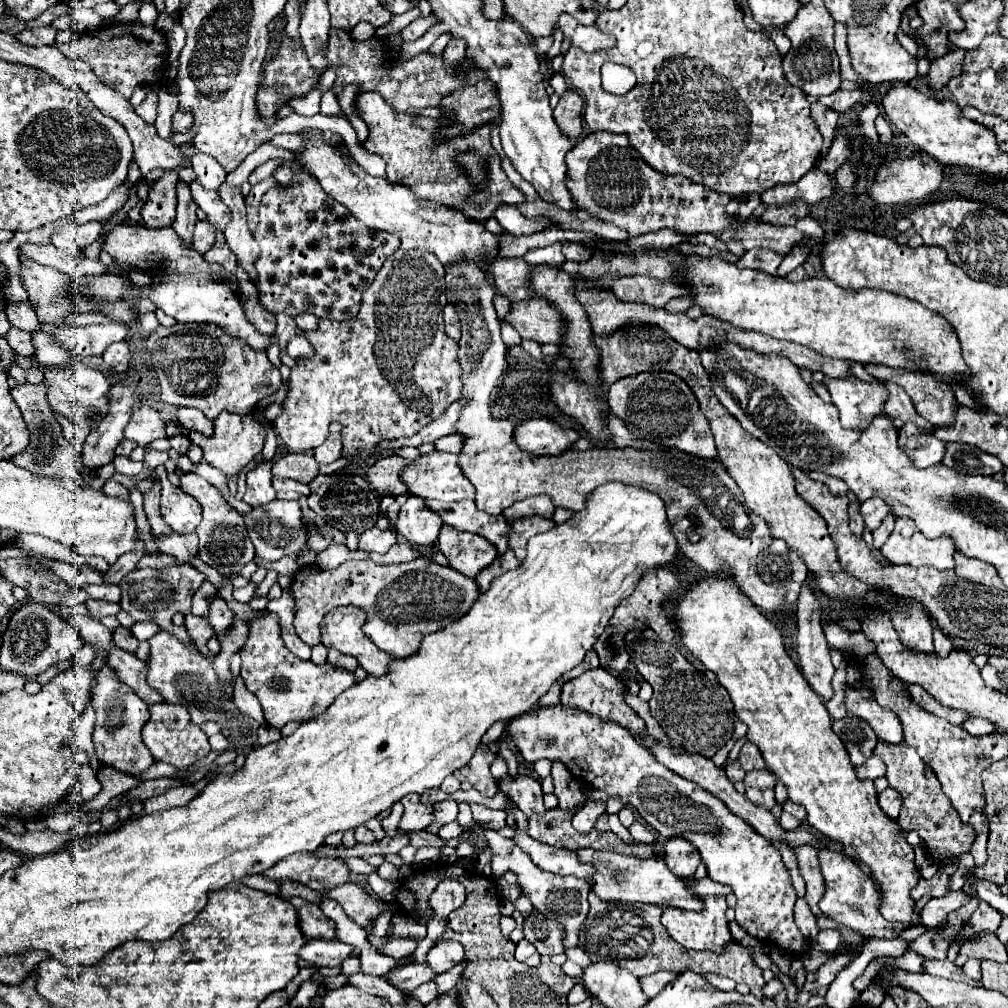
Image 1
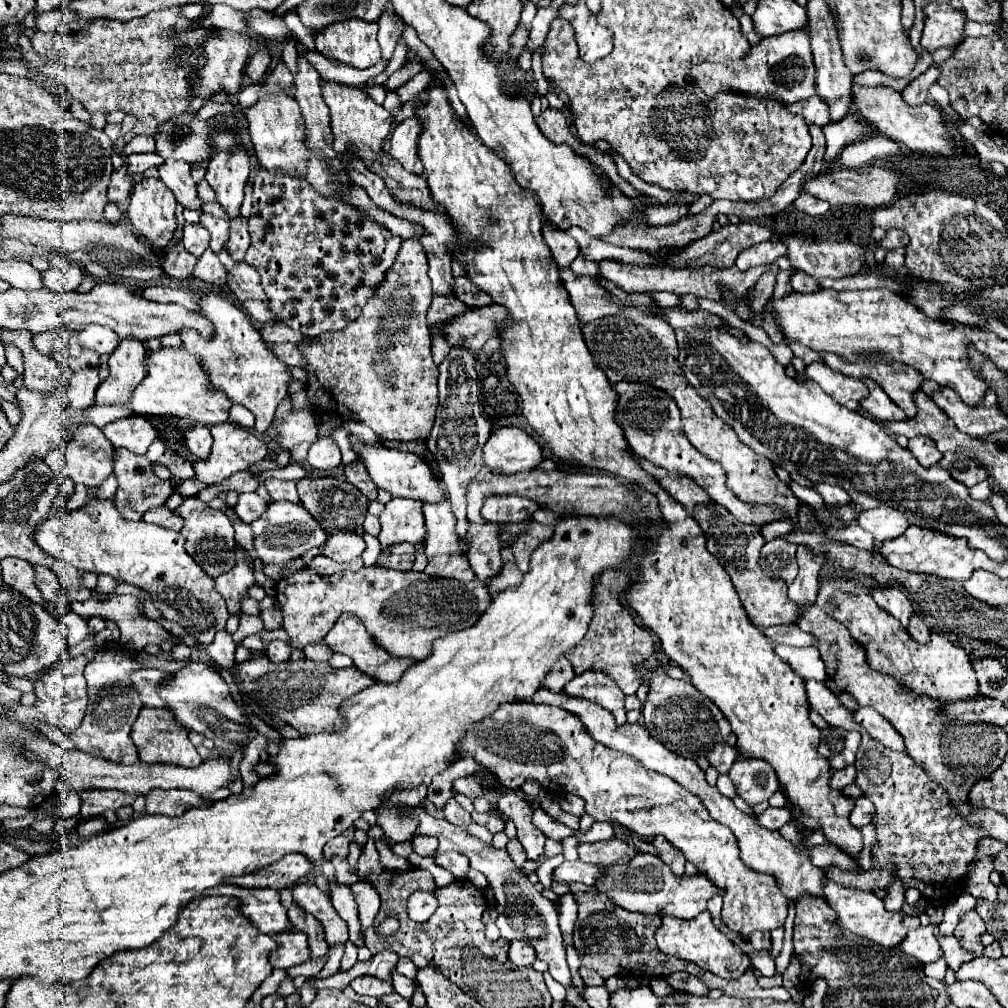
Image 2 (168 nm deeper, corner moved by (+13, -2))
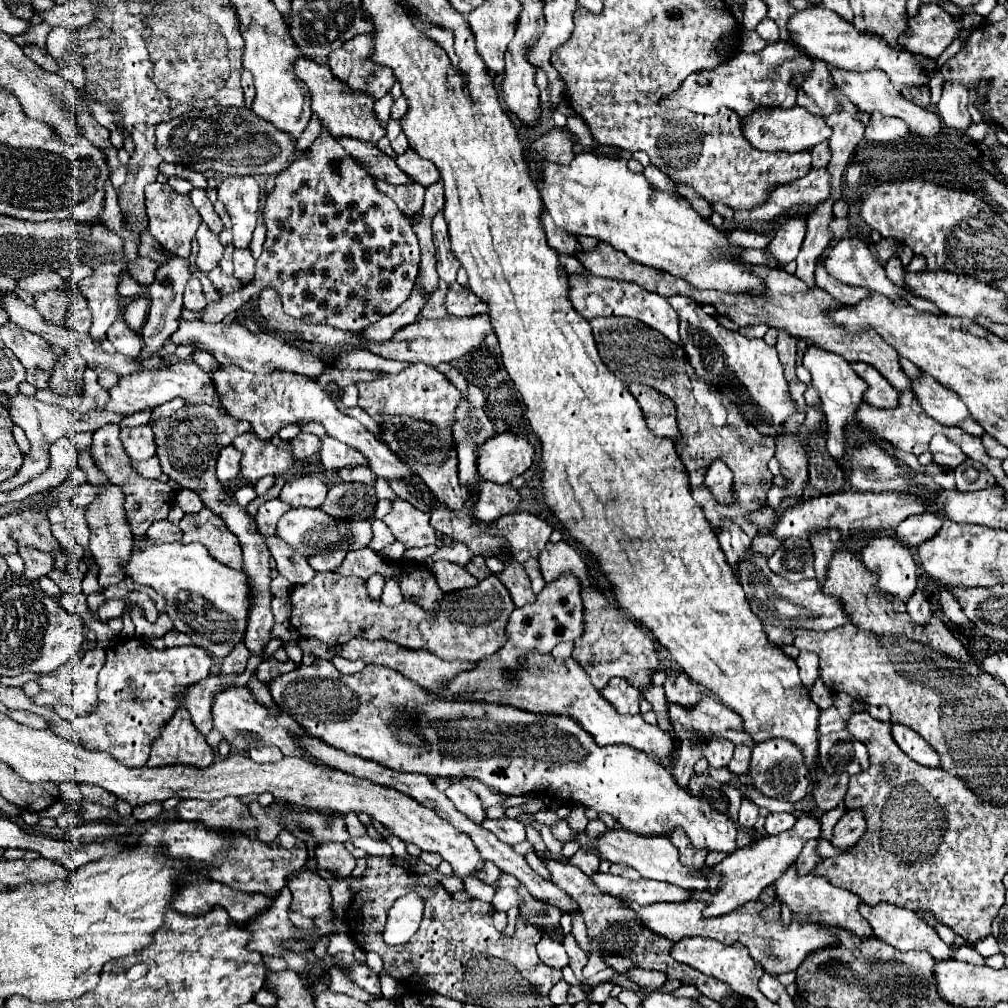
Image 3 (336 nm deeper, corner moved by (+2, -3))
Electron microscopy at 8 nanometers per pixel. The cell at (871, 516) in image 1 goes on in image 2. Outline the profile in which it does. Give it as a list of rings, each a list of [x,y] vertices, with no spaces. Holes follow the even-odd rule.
[[[878,506],[874,510],[862,510],[862,518],[858,518],[858,524],[868,530],[876,542],[894,540],[900,534],[906,532],[910,526],[906,514],[900,510],[894,510],[892,506]]]

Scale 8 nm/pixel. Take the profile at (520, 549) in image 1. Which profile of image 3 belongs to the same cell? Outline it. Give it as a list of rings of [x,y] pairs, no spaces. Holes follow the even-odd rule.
[[[565,541],[559,543],[547,543],[545,549],[539,553],[539,565],[541,565],[541,575],[549,583],[557,579],[563,571],[573,571],[583,583],[583,587],[589,587],[587,581],[587,569],[579,553]]]

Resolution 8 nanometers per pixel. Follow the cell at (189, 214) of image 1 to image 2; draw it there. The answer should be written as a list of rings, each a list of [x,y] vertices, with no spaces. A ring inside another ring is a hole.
[[[176,244],[174,248],[170,248],[166,252],[166,258],[164,258],[164,264],[162,266],[164,266],[164,272],[170,278],[180,280],[180,282],[186,282],[188,278],[192,278],[194,264],[196,264],[196,258],[192,254],[188,254],[182,244]]]

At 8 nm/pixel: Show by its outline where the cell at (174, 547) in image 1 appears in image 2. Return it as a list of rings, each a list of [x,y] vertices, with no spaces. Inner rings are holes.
[[[88,500],[88,504],[70,516],[50,514],[38,526],[36,544],[50,556],[76,566],[80,572],[110,574],[150,592],[154,606],[168,620],[178,622],[190,632],[198,646],[208,646],[228,620],[226,602],[214,588],[214,580],[184,550],[186,538],[180,532],[150,526],[146,522],[126,522],[110,500]]]

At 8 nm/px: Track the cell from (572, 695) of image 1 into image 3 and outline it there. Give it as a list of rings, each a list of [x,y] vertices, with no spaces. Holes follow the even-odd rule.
[[[613,677],[603,689],[601,695],[621,713],[621,715],[637,715],[639,713],[639,691],[623,677]]]

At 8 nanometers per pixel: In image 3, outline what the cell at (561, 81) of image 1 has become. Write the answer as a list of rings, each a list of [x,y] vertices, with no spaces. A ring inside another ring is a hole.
[[[569,116],[567,119],[567,127],[575,135],[583,146],[594,147],[595,142],[586,123],[578,116]]]

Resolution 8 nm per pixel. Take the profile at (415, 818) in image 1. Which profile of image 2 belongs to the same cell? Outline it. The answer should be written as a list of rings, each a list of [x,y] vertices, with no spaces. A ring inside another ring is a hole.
[[[422,808],[418,810],[418,814],[422,814],[422,826],[418,826],[418,830],[422,830],[422,834],[426,836],[434,836],[439,840],[438,852],[456,850],[456,852],[466,854],[470,858],[470,866],[488,878],[488,884],[492,886],[494,896],[498,900],[500,916],[496,920],[496,926],[500,928],[502,938],[530,942],[538,958],[550,966],[550,976],[562,986],[566,986],[566,992],[568,992],[566,1000],[574,1004],[574,998],[570,998],[570,970],[566,970],[566,954],[564,954],[564,944],[562,944],[562,936],[558,928],[558,914],[556,914],[554,904],[532,886],[532,882],[520,872],[520,868],[516,868],[506,848],[498,850],[490,844],[484,844],[482,840],[466,834],[466,830],[460,830],[458,826],[452,826],[446,820],[430,818],[430,814],[426,814]]]

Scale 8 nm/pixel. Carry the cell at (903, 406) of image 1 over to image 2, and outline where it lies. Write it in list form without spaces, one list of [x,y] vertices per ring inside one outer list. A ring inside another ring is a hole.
[[[862,378],[862,382],[870,390],[870,394],[860,402],[862,412],[866,412],[870,418],[880,420],[880,422],[884,422],[884,420],[902,420],[906,416],[902,410],[898,410],[898,406],[894,406],[894,402],[890,402],[888,394],[878,384],[874,384],[874,380]]]

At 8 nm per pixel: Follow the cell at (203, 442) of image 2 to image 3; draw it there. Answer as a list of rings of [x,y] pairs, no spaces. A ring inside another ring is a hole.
[[[233,445],[221,449],[217,457],[217,479],[223,485],[239,475],[239,459],[241,459],[241,453]]]

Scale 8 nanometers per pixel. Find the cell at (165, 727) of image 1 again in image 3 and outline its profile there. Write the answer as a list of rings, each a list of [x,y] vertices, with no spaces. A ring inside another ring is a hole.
[[[179,707],[175,715],[171,715],[171,719],[165,721],[157,739],[151,743],[151,757],[147,765],[163,767],[183,763],[195,767],[209,767],[211,761],[213,749],[191,723],[189,713],[183,707]]]

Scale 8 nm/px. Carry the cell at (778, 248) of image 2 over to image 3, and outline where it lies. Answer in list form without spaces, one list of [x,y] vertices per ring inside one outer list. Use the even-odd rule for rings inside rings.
[[[793,217],[781,225],[781,229],[775,233],[775,237],[765,247],[765,253],[773,257],[779,265],[795,261],[801,249],[803,237],[805,237],[805,219]]]

